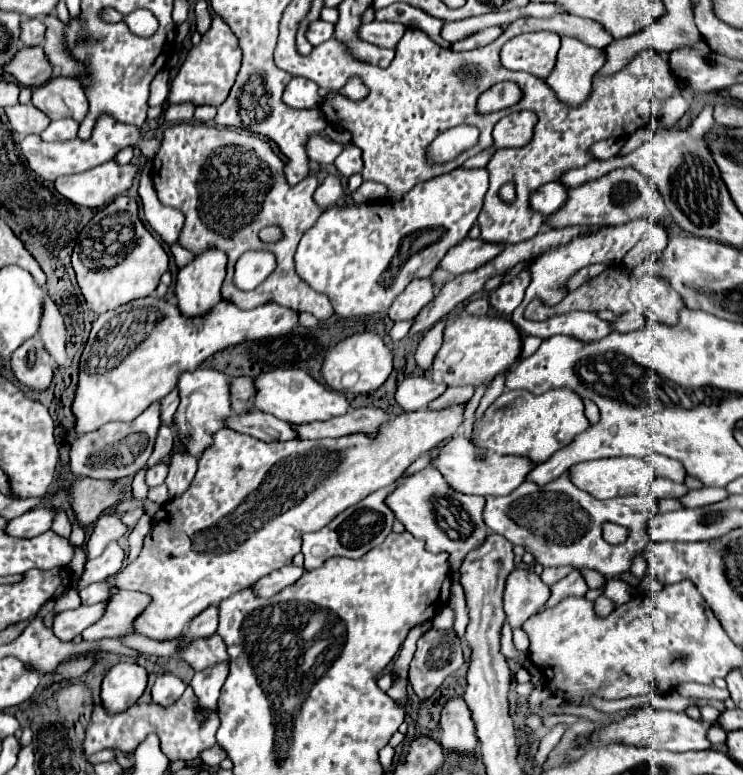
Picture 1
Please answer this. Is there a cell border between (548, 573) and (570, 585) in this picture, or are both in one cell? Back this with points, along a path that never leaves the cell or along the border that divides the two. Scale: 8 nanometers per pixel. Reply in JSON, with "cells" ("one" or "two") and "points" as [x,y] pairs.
{"cells":"two","points":[[550,585],[553,585],[555,584],[555,582],[558,582],[559,580],[565,578],[565,576],[568,576],[570,574],[571,569]]}

